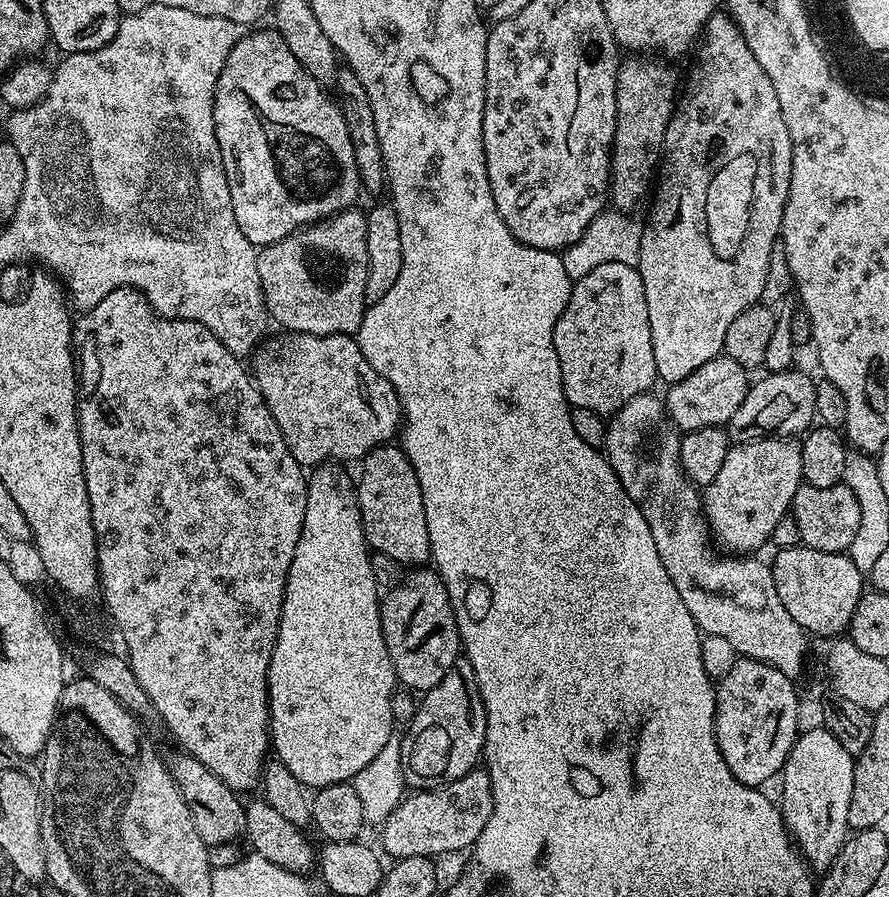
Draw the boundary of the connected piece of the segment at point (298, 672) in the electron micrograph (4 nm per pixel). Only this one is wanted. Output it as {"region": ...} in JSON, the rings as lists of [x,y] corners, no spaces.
{"region":[[[329,462],[318,464],[311,469],[307,477],[308,493],[306,494],[306,518],[302,526],[302,534],[298,538],[298,546],[294,546],[294,562],[290,562],[290,570],[286,578],[284,601],[280,611],[280,625],[276,635],[276,645],[268,667],[268,727],[270,729],[270,748],[275,759],[281,760],[309,790],[325,788],[331,784],[347,784],[355,781],[358,770],[362,770],[386,742],[393,739],[392,732],[392,691],[398,688],[396,671],[390,662],[390,654],[386,650],[386,642],[382,634],[382,618],[380,617],[381,589],[374,578],[372,558],[368,540],[364,537],[364,520],[360,516],[360,503],[356,497],[357,481],[348,477],[343,463]]]}

